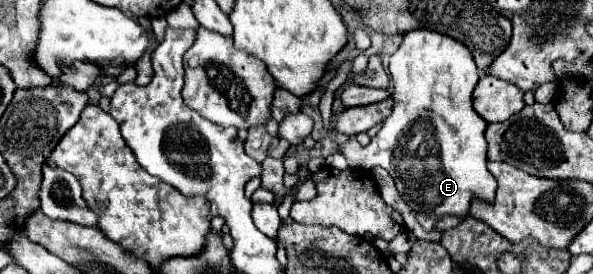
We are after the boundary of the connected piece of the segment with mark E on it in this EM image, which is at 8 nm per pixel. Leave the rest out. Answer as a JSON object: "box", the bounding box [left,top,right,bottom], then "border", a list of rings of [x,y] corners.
{"box":[337,30,497,218],"border":[[[413,30],[403,36],[403,44],[391,56],[389,72],[395,82],[391,94],[395,106],[391,116],[383,122],[381,130],[373,136],[369,146],[361,146],[357,140],[349,138],[345,144],[339,144],[337,150],[345,156],[349,168],[367,168],[381,166],[395,180],[397,192],[405,204],[415,212],[435,212],[437,216],[457,216],[467,218],[471,200],[481,200],[493,204],[497,180],[487,170],[487,140],[485,130],[487,122],[473,110],[473,90],[479,82],[479,70],[471,52],[457,40],[431,30]]]}

